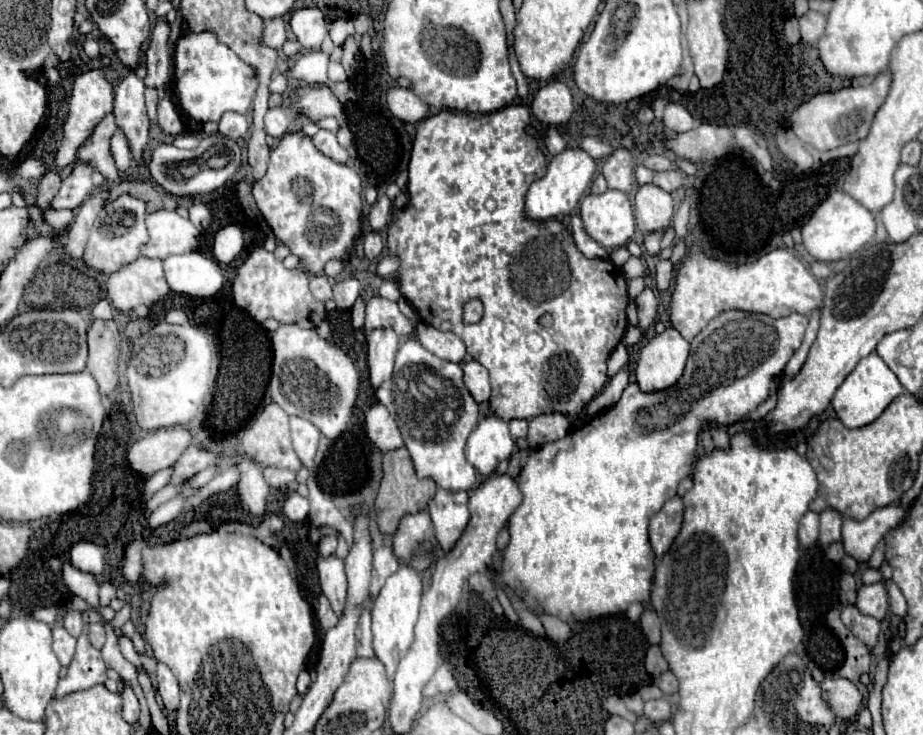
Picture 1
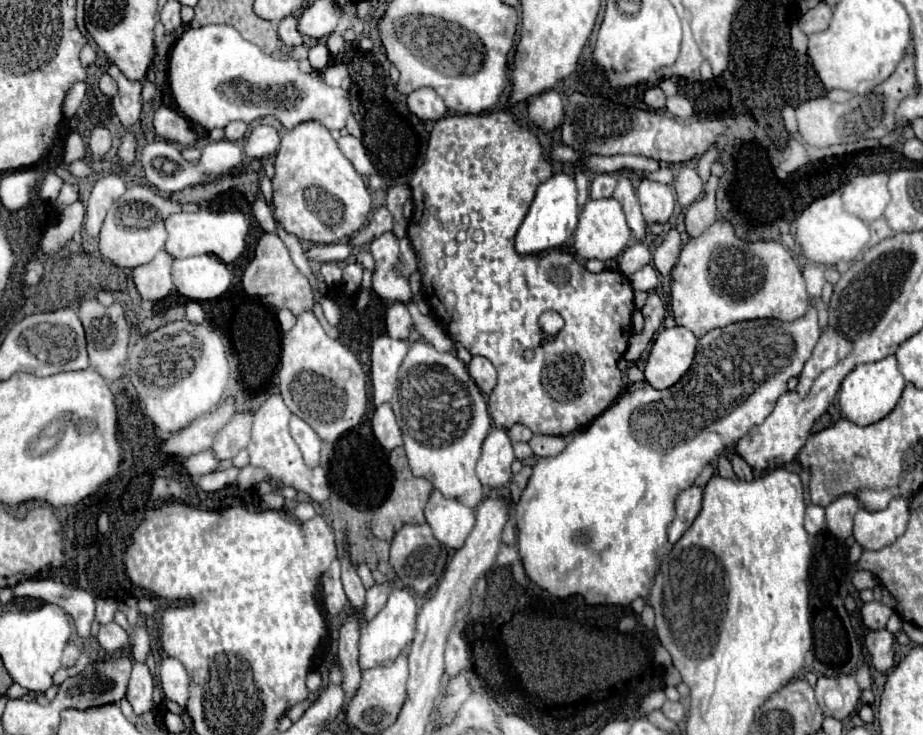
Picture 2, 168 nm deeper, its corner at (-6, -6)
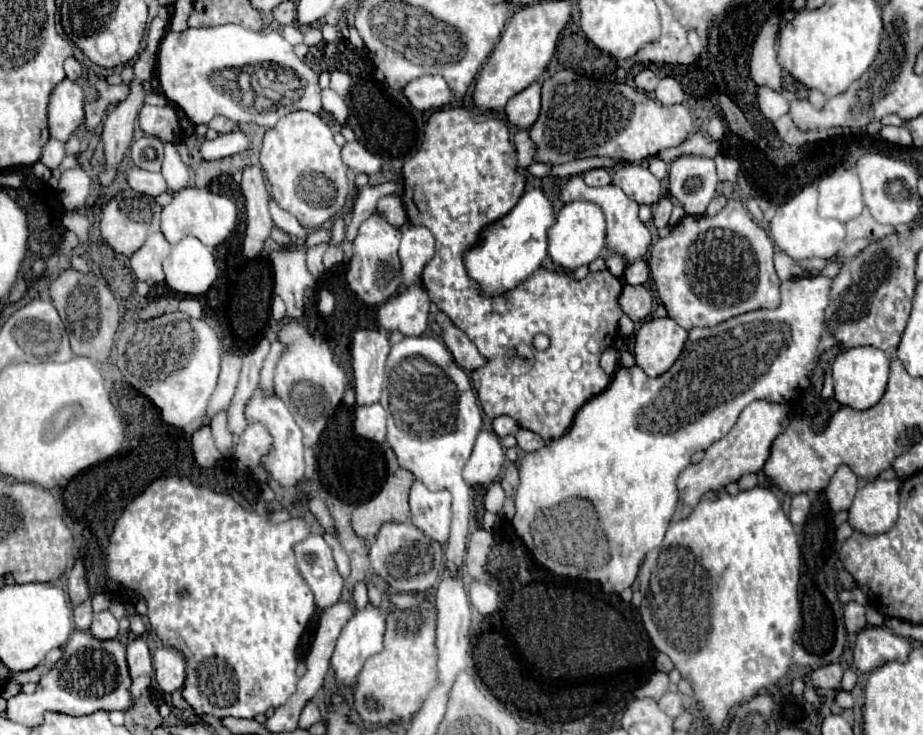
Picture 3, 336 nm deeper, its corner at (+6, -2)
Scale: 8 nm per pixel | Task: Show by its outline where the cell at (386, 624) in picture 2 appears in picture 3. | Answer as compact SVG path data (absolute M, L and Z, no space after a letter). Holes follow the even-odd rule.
M367 604L361 612L357 612L349 624L343 628L339 640L337 640L337 646L335 646L335 652L333 652L333 658L331 658L331 668L335 672L335 678L339 684L345 684L345 686L353 686L357 674L361 672L363 668L363 662L369 658L369 656L375 656L383 650L383 636L385 636L385 624L387 624L387 616L389 616L389 610L383 608L383 606L373 606L373 604Z

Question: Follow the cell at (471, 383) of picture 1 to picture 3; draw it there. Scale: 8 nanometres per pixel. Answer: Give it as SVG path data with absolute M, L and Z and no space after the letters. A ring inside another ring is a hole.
M443 312L437 314L437 322L439 322L441 328L443 328L443 336L441 336L443 342L447 344L447 348L451 350L451 354L453 354L453 358L455 358L455 362L457 362L463 370L473 372L473 370L477 370L477 368L481 368L481 366L485 364L485 360L483 360L483 356L479 354L479 350L475 348L475 344L473 344L459 328L455 328Z

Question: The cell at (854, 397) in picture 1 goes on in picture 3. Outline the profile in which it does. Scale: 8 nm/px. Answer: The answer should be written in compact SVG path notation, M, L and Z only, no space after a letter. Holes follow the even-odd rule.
M873 346L851 348L847 352L841 352L833 362L833 382L835 382L833 398L841 406L849 406L853 410L873 408L885 394L887 380L889 380L889 358L879 348Z

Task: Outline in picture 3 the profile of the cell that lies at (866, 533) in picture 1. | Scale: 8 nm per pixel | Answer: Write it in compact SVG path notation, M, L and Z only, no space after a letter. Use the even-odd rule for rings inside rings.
M881 480L863 484L849 508L849 526L865 536L889 532L897 520L899 480Z

